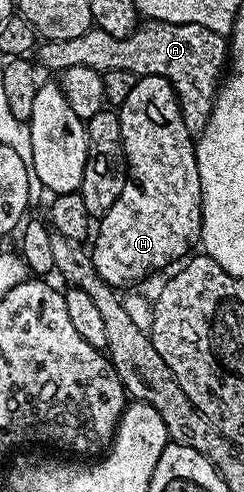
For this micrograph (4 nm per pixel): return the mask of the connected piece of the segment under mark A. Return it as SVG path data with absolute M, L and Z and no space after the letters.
M149 20L143 21L138 29L123 38L108 36L108 32L92 28L84 32L84 36L76 36L72 40L43 41L37 47L37 54L37 65L43 71L61 72L83 66L99 72L123 70L139 76L164 76L176 92L184 124L191 136L201 134L208 124L214 97L218 94L228 66L228 42L223 35L200 24L168 24Z

